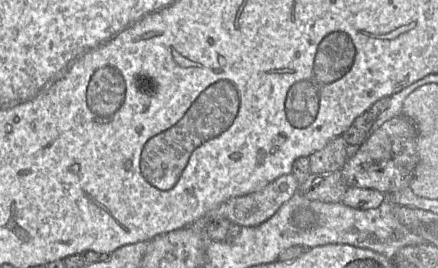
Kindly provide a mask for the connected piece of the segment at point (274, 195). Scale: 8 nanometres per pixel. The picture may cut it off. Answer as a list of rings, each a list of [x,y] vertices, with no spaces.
[[[293,174],[282,175],[260,191],[227,200],[185,228],[205,229],[210,221],[219,218],[241,227],[256,227],[289,201],[298,192],[298,186],[299,182]]]

